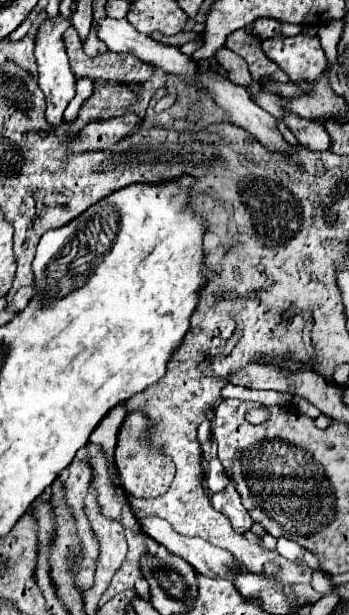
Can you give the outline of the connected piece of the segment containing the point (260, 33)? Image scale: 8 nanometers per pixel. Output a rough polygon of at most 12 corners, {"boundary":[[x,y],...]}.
{"boundary":[[256,19],[254,35],[258,39],[278,37],[276,19]]}

